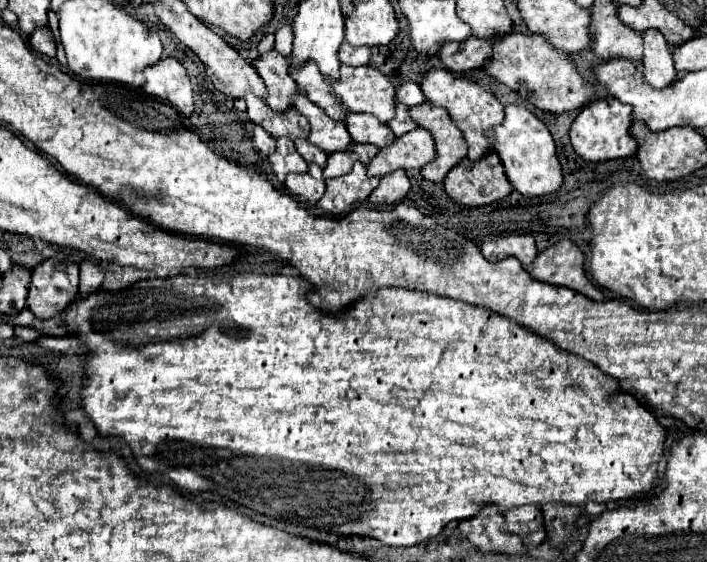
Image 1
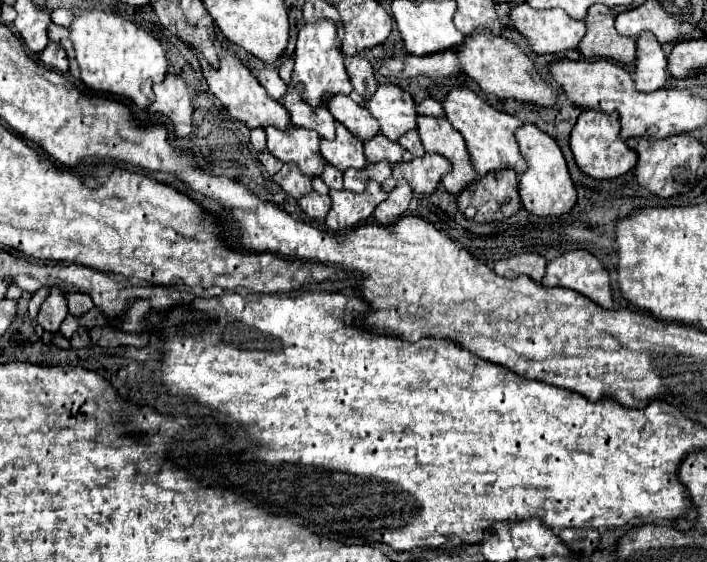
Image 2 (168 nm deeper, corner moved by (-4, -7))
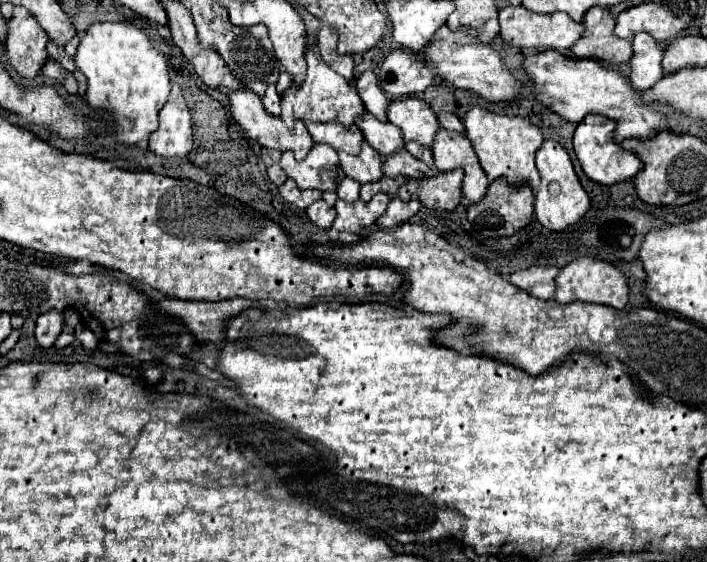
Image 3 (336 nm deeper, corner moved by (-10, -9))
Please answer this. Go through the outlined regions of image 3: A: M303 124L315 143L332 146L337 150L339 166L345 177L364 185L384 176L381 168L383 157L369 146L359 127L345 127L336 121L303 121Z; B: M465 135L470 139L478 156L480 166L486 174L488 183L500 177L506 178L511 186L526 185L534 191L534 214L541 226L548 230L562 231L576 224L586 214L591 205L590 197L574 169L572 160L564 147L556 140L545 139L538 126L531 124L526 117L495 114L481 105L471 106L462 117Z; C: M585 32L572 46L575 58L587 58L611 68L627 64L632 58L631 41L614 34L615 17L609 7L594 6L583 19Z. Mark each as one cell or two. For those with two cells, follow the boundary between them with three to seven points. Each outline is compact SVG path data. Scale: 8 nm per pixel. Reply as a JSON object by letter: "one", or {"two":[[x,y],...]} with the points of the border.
{"A":{"two":[[364,138],[356,154],[342,150],[337,151]]},"B":{"two":[[545,139],[539,145],[534,155],[534,162],[540,178],[534,192]]},"C":"one"}

